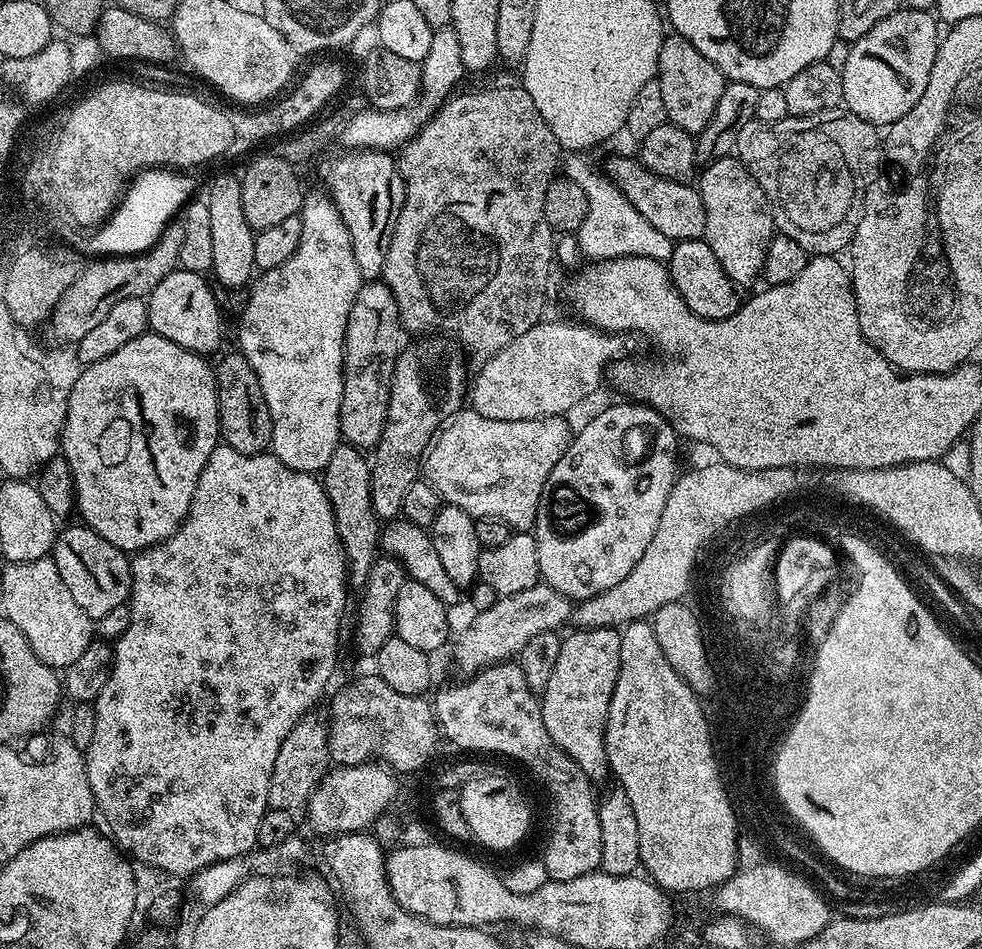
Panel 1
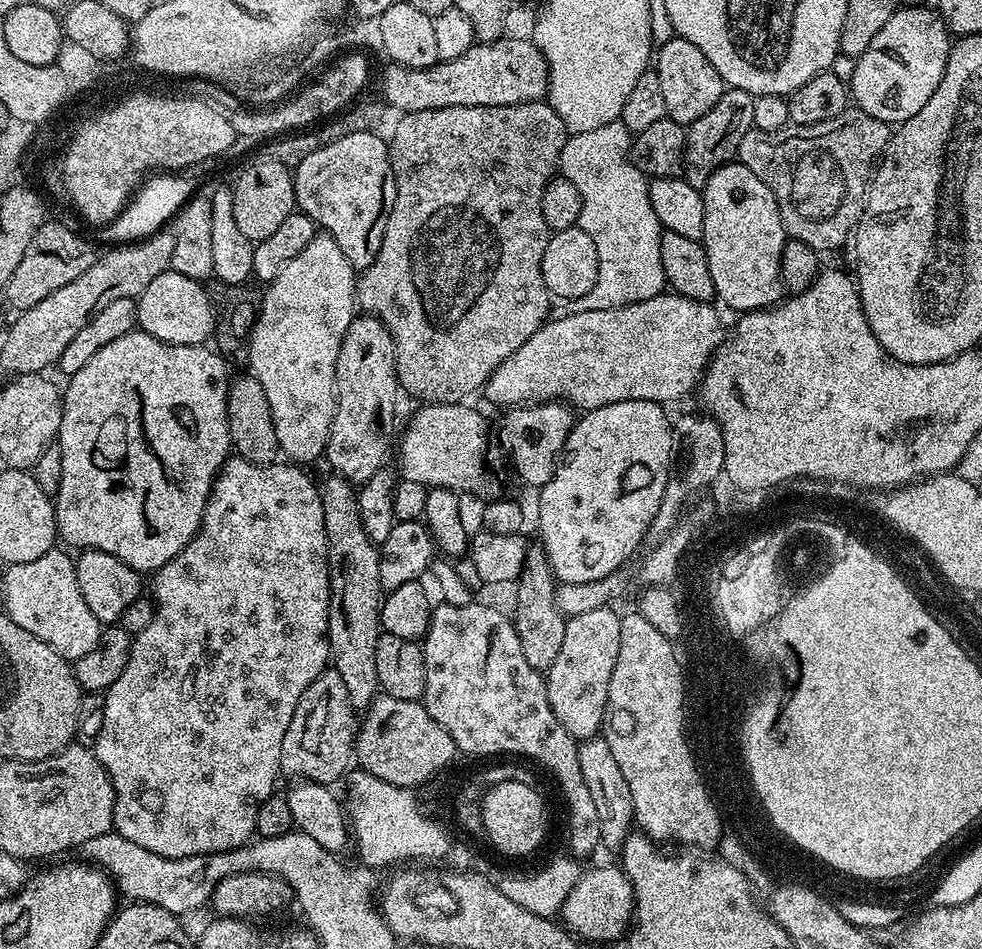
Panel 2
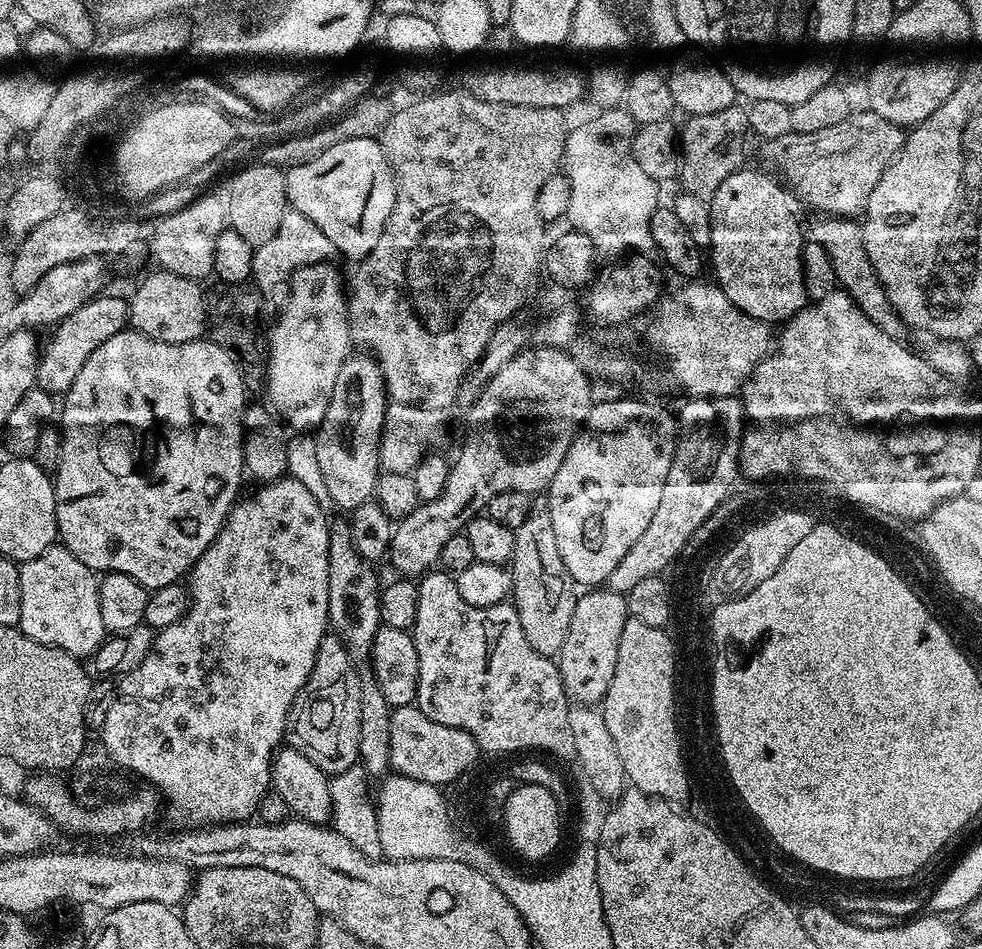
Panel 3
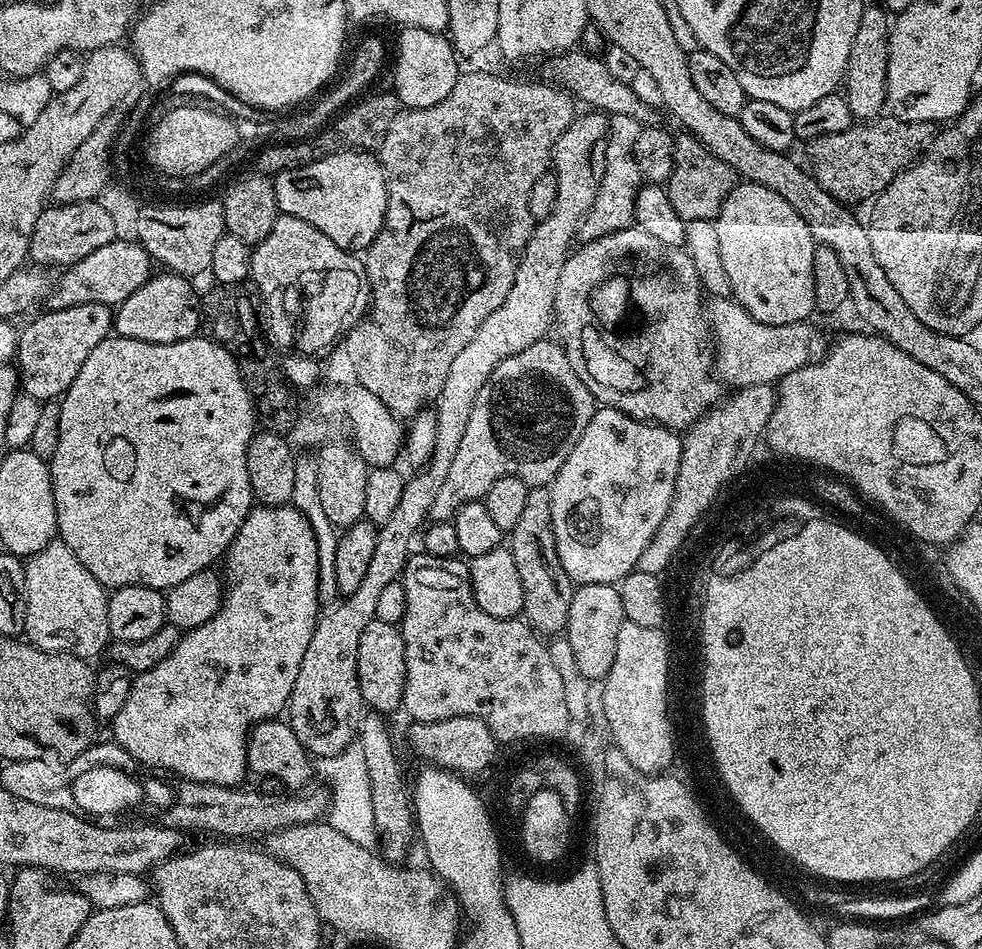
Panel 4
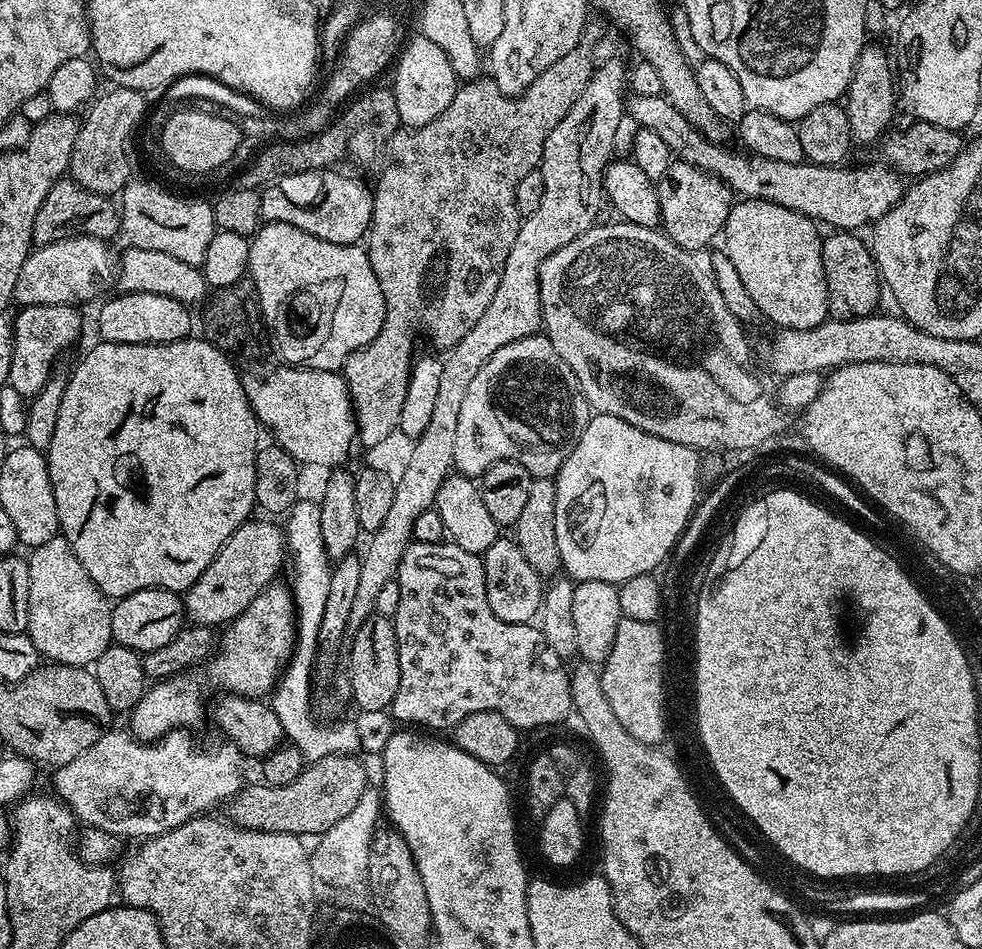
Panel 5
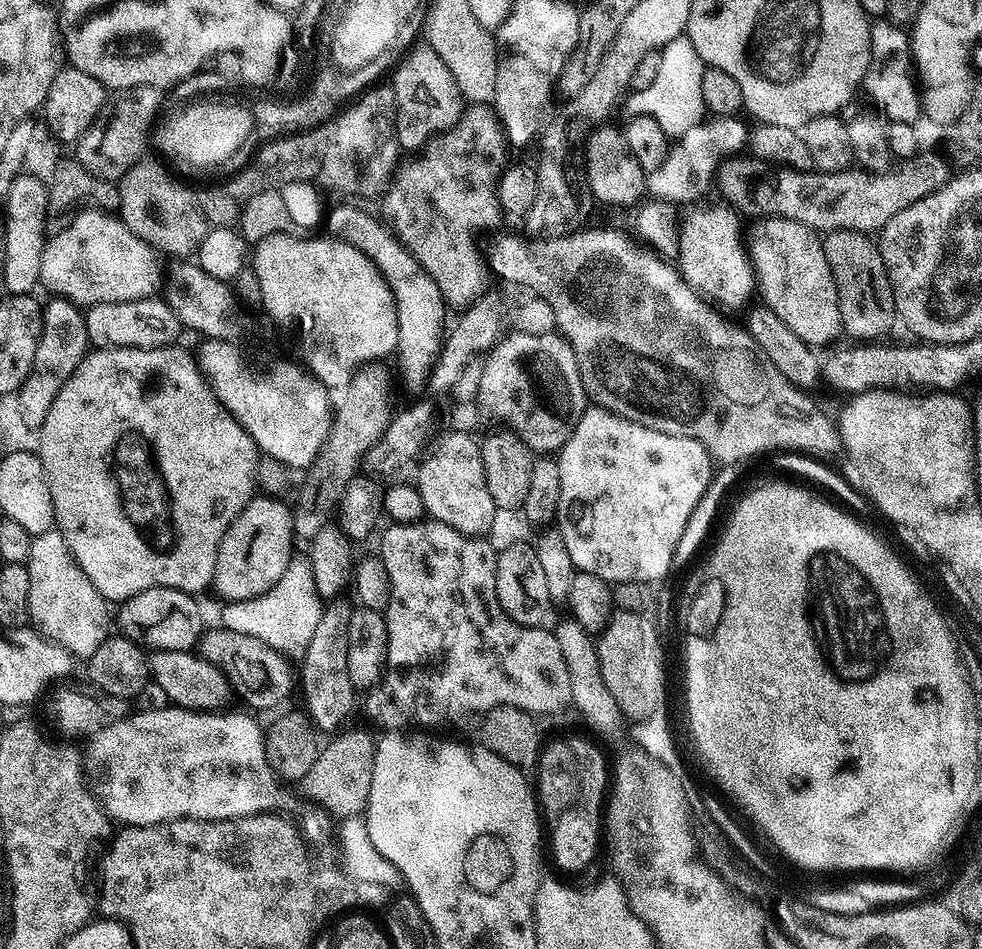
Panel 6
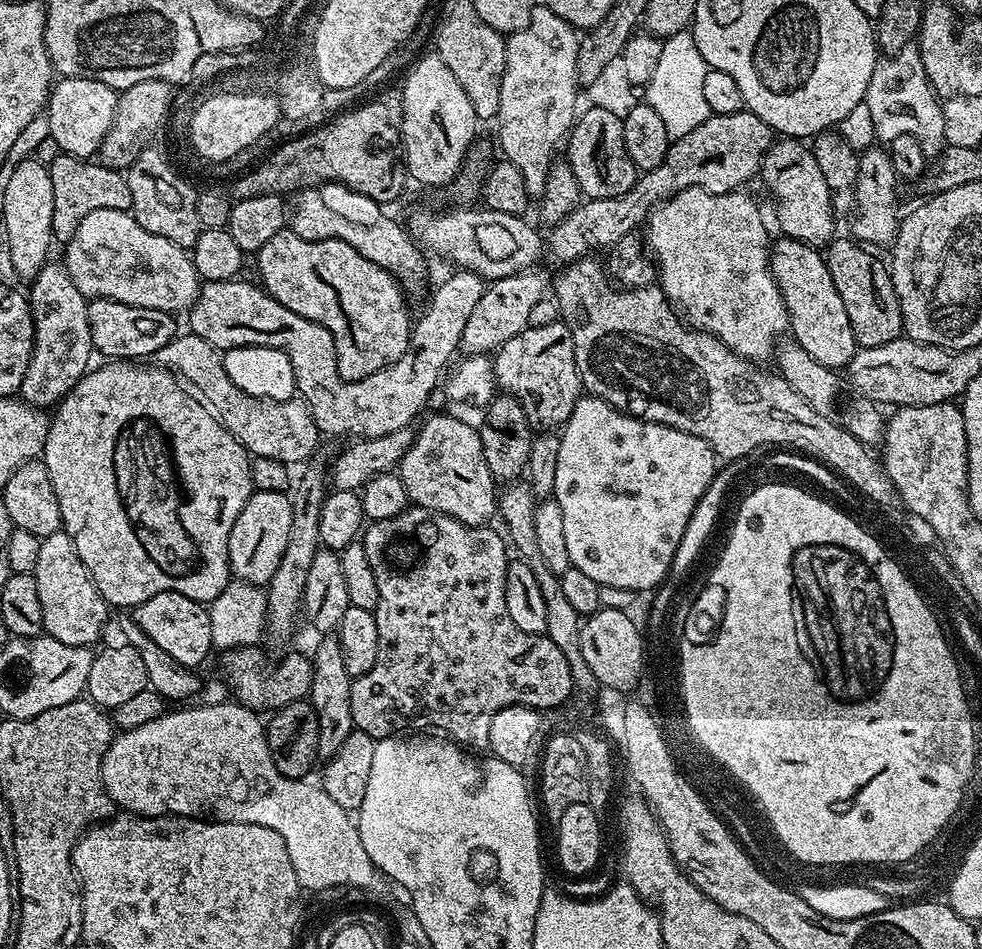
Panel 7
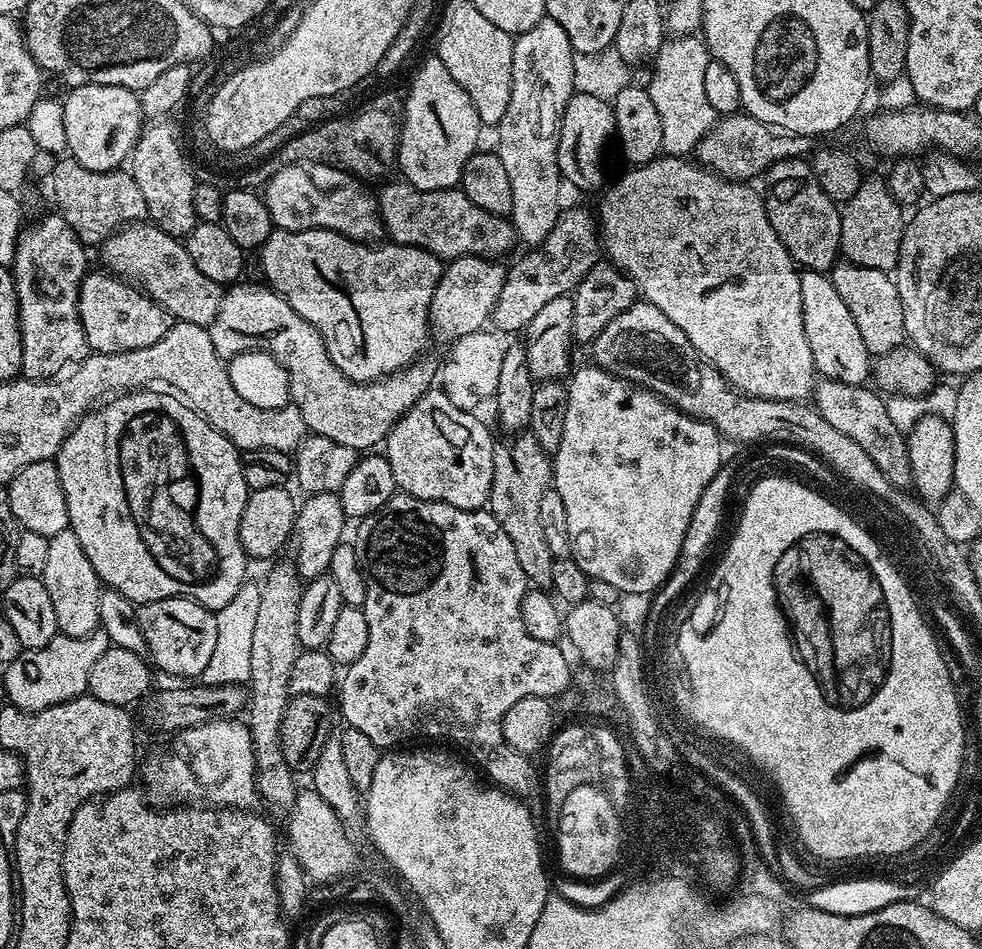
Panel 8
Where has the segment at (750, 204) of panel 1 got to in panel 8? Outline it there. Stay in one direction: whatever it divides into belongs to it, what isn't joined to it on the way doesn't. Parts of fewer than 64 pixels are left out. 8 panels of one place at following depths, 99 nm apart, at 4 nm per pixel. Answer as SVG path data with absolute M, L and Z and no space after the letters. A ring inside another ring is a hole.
M800 272L802 286L802 326L806 330L806 342L810 342L810 354L814 358L817 373L825 380L837 380L847 384L864 384L874 368L873 357L862 342L862 333L846 302L834 290L831 279L823 272Z

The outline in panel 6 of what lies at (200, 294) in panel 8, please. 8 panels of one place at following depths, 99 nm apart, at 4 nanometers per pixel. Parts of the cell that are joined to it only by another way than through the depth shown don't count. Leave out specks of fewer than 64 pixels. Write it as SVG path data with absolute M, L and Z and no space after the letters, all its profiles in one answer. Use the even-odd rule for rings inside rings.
M80 210L73 216L76 217L61 232L53 231L47 237L42 250L41 289L77 306L143 300L161 291L161 257L155 248L135 236L119 215L104 210Z

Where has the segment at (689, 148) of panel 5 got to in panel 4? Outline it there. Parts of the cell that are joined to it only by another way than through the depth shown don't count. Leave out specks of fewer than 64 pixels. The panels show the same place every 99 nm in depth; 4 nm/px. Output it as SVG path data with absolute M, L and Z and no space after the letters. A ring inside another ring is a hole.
M569 50L563 54L557 54L547 61L548 76L551 83L561 87L571 94L581 105L592 110L599 110L609 117L614 115L626 115L635 120L641 126L652 126L657 123L657 109L646 106L632 89L627 79L616 80L616 76L596 56L581 50Z

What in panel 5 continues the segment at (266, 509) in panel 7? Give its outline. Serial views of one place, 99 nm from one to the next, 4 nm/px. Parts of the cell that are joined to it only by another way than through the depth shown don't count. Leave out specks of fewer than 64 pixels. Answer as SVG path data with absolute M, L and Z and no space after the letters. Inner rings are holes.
M248 519L242 527L234 530L234 534L230 534L230 538L224 543L222 550L218 550L214 562L210 562L210 566L206 566L206 570L202 570L202 574L188 587L188 591L183 593L184 611L192 624L207 624L209 626L231 624L238 618L238 614L242 614L242 610L246 610L246 606L250 606L250 602L254 602L254 598L258 598L258 594L262 594L264 588L279 577L276 575L279 574L280 567L283 564L285 567L286 564L285 533L282 531L281 525L271 519L256 519Z

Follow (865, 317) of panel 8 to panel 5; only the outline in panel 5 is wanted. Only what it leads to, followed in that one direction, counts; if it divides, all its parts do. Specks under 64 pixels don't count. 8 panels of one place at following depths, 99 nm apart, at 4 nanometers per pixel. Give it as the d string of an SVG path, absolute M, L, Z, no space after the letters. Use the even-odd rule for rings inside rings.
M832 230L821 239L822 270L826 274L828 314L833 320L854 320L858 316L871 316L880 304L882 281L880 269L867 243L859 240L852 230Z

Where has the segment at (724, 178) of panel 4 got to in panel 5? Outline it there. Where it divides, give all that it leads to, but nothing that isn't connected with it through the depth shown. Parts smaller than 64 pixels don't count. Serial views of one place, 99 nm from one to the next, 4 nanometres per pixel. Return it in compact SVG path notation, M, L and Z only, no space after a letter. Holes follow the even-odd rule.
M676 160L672 163L671 166L666 170L666 174L660 181L658 181L658 187L656 190L658 194L658 198L660 199L660 224L662 225L662 231L665 236L670 237L676 245L680 248L684 248L688 252L693 254L699 253L699 248L704 248L708 243L711 242L712 239L719 237L724 230L724 223L726 222L726 218L730 214L730 210L732 209L734 203L734 193L731 188L728 187L727 184L723 184L718 177L710 175L708 172L703 172L698 166L694 166L693 164L687 164L685 160Z

